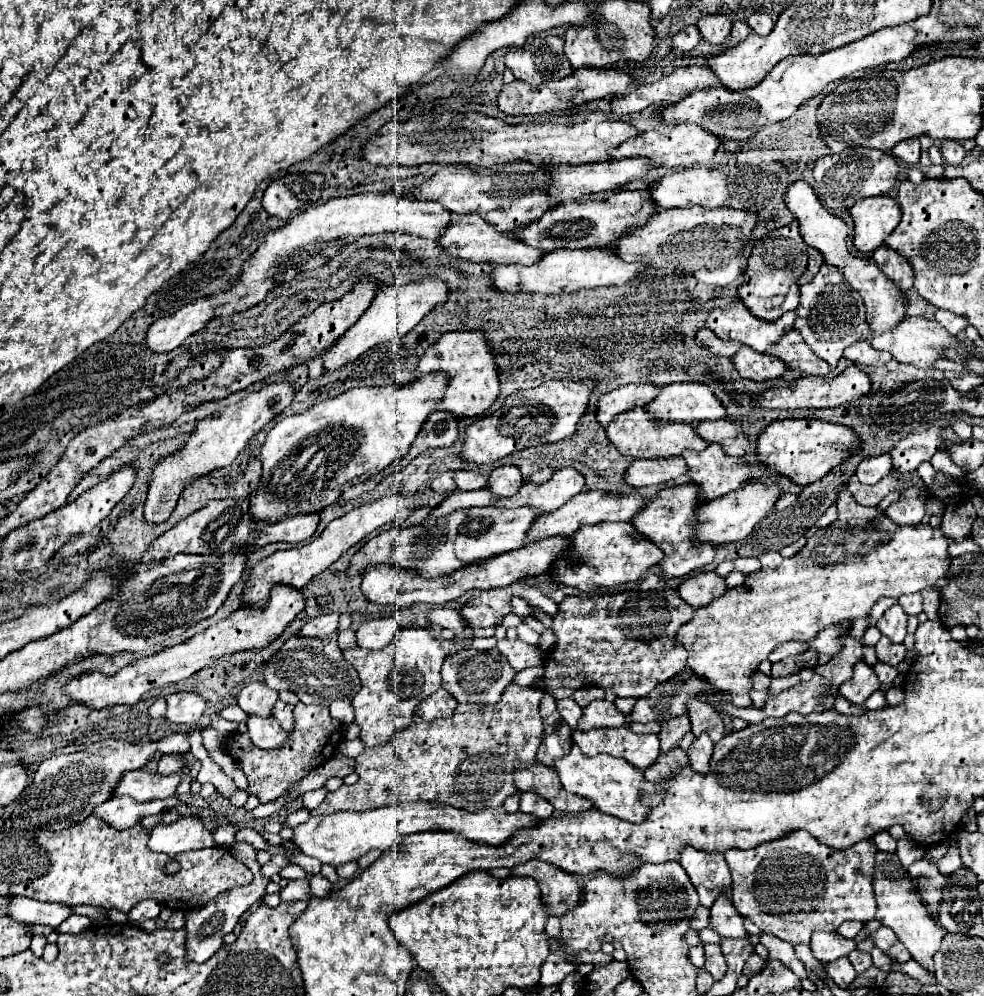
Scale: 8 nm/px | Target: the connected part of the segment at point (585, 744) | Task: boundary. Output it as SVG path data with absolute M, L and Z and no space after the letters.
M627 726L573 732L573 742L587 756L597 756L605 752L627 760L631 766L639 770L651 766L661 754L659 738L655 734L635 734Z

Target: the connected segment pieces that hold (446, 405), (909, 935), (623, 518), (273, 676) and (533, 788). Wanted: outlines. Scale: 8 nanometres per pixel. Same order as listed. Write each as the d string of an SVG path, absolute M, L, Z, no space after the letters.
M479 330L443 334L439 344L435 342L427 348L411 380L419 380L431 372L445 372L449 376L443 402L437 404L437 410L445 410L455 418L475 418L475 414L483 414L489 408L489 382L499 382L499 374L493 364L493 352L489 350L489 344Z
M877 852L875 854L875 874L873 874L873 892L877 900L877 918L883 920L883 926L891 928L899 942L905 944L913 960L917 960L923 968L933 972L933 956L937 948L941 946L943 936L947 934L933 916L927 914L927 906L921 904L919 894L911 890L907 870L903 866L895 866L893 862L899 862L897 854L887 854L887 852Z
M591 490L591 492L581 492L569 500L569 504L563 504L557 508L557 512L541 514L535 518L533 526L527 532L525 542L539 542L551 536L573 536L581 526L585 524L599 524L599 522L629 522L641 508L645 500L639 494L607 494L603 490Z
M337 632L325 640L311 640L303 636L289 638L283 648L265 664L265 684L277 692L291 690L299 696L303 704L323 704L331 708L331 716L343 724L355 720L353 696L361 690L361 680L355 668L343 658L341 648L337 646Z
M541 762L517 766L515 772L513 772L513 778L515 778L517 790L521 790L521 792L537 792L545 800L549 800L555 806L557 812L579 814L579 812L589 810L593 806L591 800L567 794L561 788L561 782L557 780L557 774L549 766L543 766Z

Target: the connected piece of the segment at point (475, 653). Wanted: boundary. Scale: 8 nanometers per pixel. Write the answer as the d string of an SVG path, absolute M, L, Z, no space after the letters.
M465 648L459 650L457 654L449 656L443 666L441 666L441 680L443 688L453 694L457 702L485 702L485 704L495 704L507 690L507 686L513 682L515 670L511 664L501 656L497 648L491 650L475 650L475 648Z

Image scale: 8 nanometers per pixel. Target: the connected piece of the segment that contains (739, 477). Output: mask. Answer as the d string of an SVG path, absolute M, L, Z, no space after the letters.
M709 444L701 452L683 452L681 458L687 462L689 482L701 488L701 502L715 500L739 488L751 472L751 466L741 464L735 456L725 456L717 444Z

